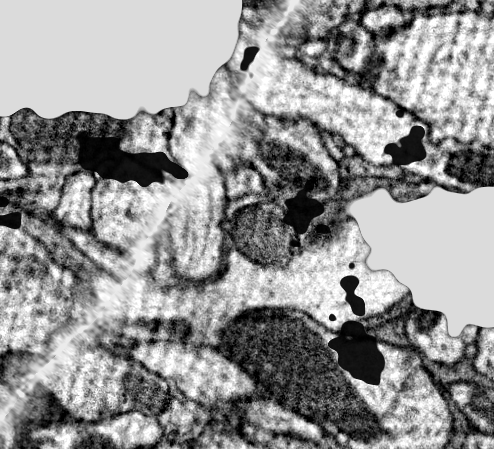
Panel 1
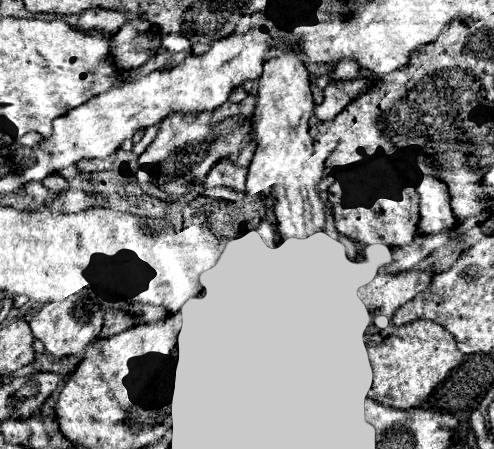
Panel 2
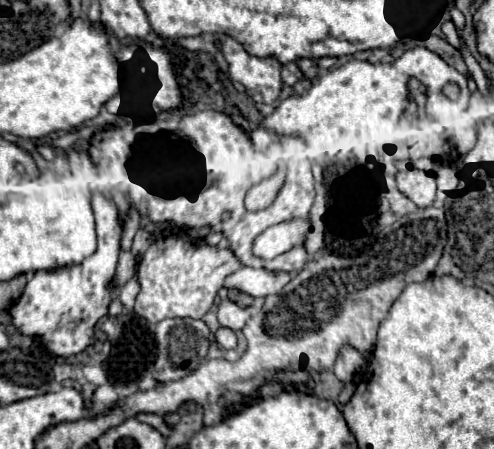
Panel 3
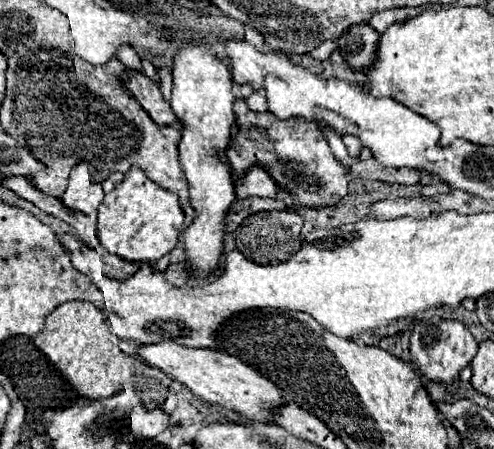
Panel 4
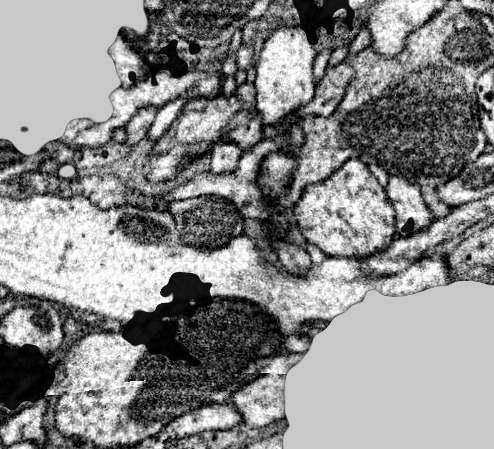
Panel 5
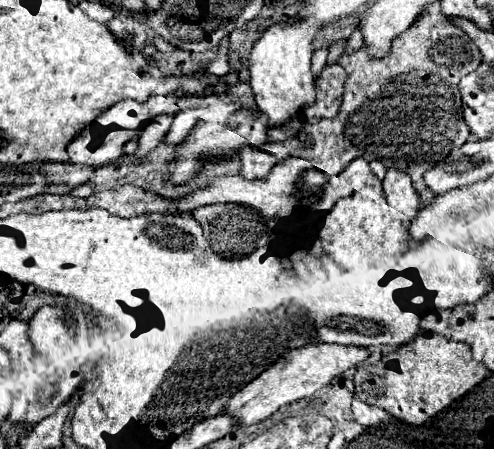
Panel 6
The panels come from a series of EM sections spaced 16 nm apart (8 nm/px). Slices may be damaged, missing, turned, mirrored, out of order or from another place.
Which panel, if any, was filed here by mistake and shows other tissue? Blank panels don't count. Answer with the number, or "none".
3

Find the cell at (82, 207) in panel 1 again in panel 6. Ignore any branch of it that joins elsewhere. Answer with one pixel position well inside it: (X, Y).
(403, 203)

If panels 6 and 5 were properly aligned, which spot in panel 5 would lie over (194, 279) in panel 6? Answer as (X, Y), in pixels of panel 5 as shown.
(170, 267)

